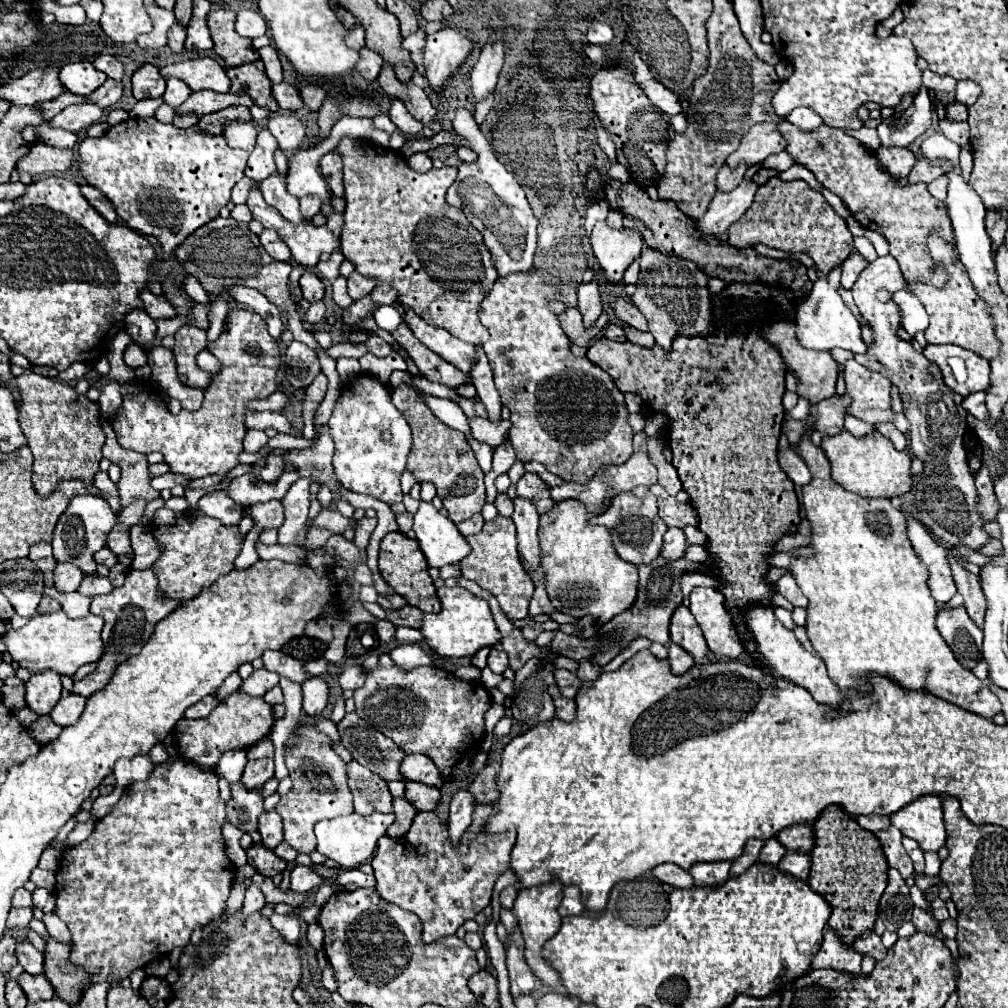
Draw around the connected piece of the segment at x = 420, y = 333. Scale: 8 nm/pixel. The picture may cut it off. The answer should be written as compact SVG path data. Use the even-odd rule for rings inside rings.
M394 302L394 308L400 312L402 320L410 326L414 336L422 344L426 344L432 352L436 352L438 356L442 356L444 360L448 360L450 364L460 368L462 372L470 372L470 368L474 364L474 346L472 344L462 342L462 340L454 338L450 332L424 322L420 316L414 316L412 310L406 310L398 302Z

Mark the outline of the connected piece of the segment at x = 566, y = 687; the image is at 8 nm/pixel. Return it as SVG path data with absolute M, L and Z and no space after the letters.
M556 670L556 684L560 686L562 694L566 698L574 698L578 694L578 688L582 684L582 680L578 678L576 672L570 672L570 670Z

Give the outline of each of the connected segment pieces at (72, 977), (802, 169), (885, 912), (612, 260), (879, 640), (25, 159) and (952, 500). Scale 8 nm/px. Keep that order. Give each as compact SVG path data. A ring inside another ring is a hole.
M52 936L46 938L44 976L50 980L56 994L72 1006L78 1004L80 984L90 980L90 976L82 968L70 962L70 946L54 940Z
M794 164L792 168L788 168L786 172L778 174L782 180L804 180L806 184L810 184L810 188L814 190L822 190L822 184L814 178L814 174L806 168L806 166L800 166L800 164Z
M890 868L888 870L888 886L882 894L878 916L886 924L886 930L896 932L904 922L910 922L912 918L912 898L906 882L902 880L900 872Z
M598 222L590 234L594 256L598 258L604 274L612 282L620 282L624 270L640 256L644 240L638 230L610 228Z
M810 426L802 436L798 454L812 474L808 486L802 486L802 496L806 518L812 526L808 546L814 550L814 558L810 556L808 560L798 560L796 552L792 552L790 572L796 578L800 590L810 600L806 608L806 630L816 654L826 662L828 676L840 686L840 690L856 690L864 686L864 674L876 672L894 680L902 688L926 688L934 696L952 702L972 714L992 718L1000 712L1000 702L990 692L988 682L978 680L970 670L962 668L936 630L934 622L938 616L938 606L930 596L926 582L928 568L922 564L906 536L904 514L890 504L890 498L862 498L854 492L846 492L840 484L836 484L830 476L830 462L824 450L814 446L810 440L812 430L814 428Z
M36 142L26 156L22 156L16 164L18 172L28 174L44 174L44 172L66 172L72 164L72 150L54 148L42 142Z
M892 256L876 258L868 264L866 272L858 276L852 286L854 302L860 314L870 322L874 342L868 346L864 354L856 354L854 358L882 372L892 384L898 386L902 398L904 414L910 422L910 450L912 454L924 458L926 468L918 476L914 486L916 492L916 518L942 542L946 548L956 548L964 544L968 550L980 550L986 546L992 536L984 530L986 520L978 512L978 492L974 486L974 476L970 474L966 452L964 452L964 432L966 432L966 410L962 408L962 396L950 390L942 378L934 378L930 368L930 360L916 352L910 342L904 342L896 332L900 328L900 314L896 302L878 302L876 290L886 288L892 294L906 286L906 280L898 268L898 262ZM932 376L932 380L926 380Z

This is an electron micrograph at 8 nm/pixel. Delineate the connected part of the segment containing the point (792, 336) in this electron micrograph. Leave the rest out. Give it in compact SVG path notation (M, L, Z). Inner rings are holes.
M776 320L766 330L762 330L762 336L772 346L776 344L786 368L796 374L798 378L798 390L796 394L800 398L806 398L810 404L818 404L824 398L830 398L836 394L836 378L838 378L838 364L830 356L830 352L818 352L818 350L806 350L798 338L796 338L796 324L792 320Z

